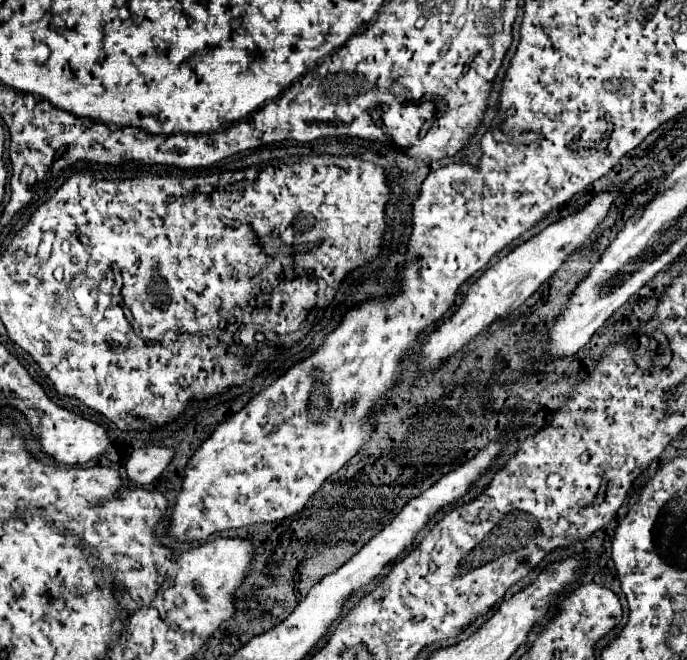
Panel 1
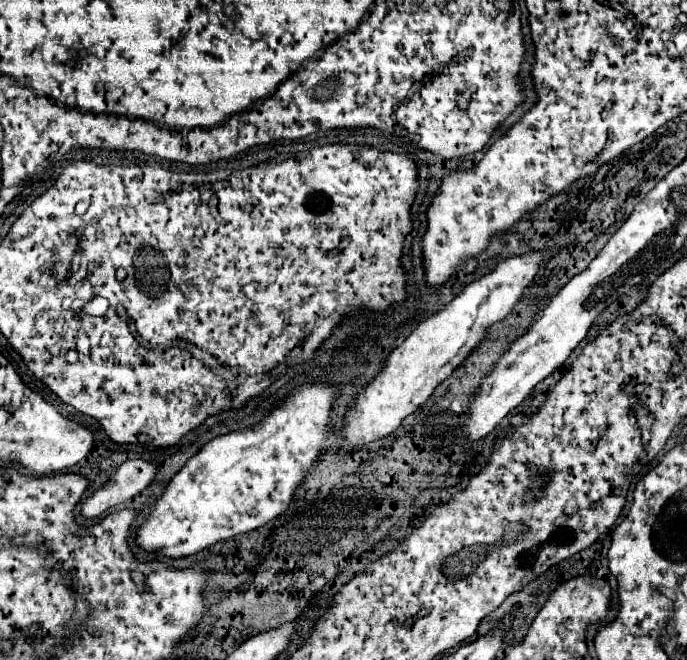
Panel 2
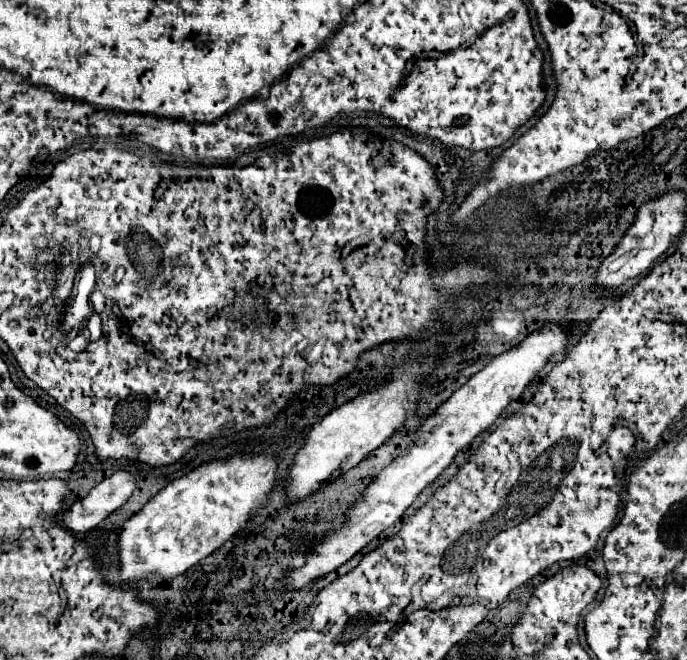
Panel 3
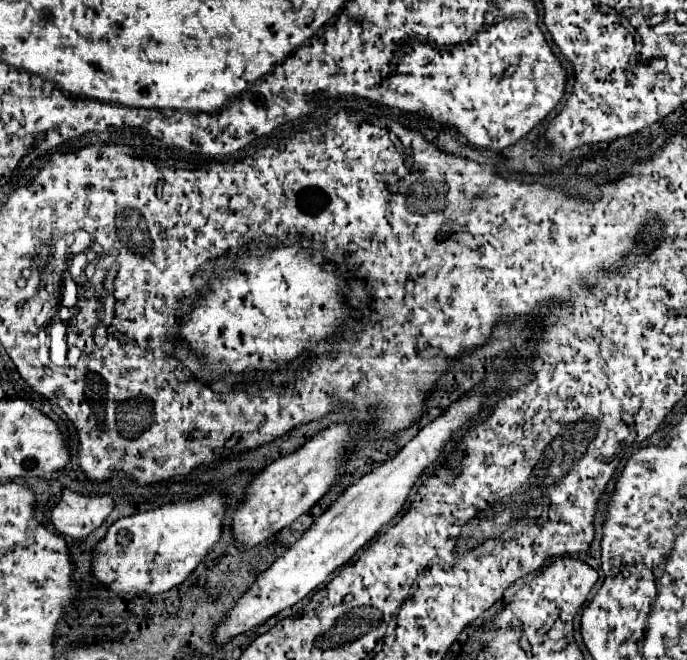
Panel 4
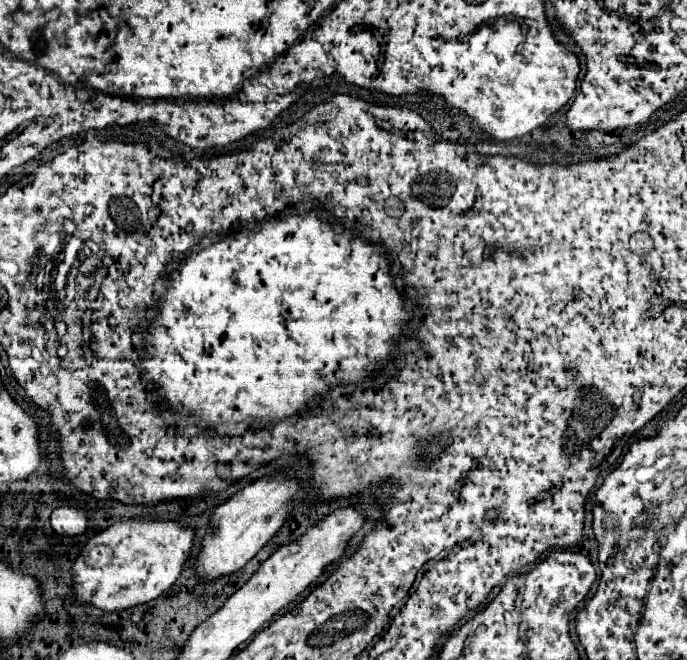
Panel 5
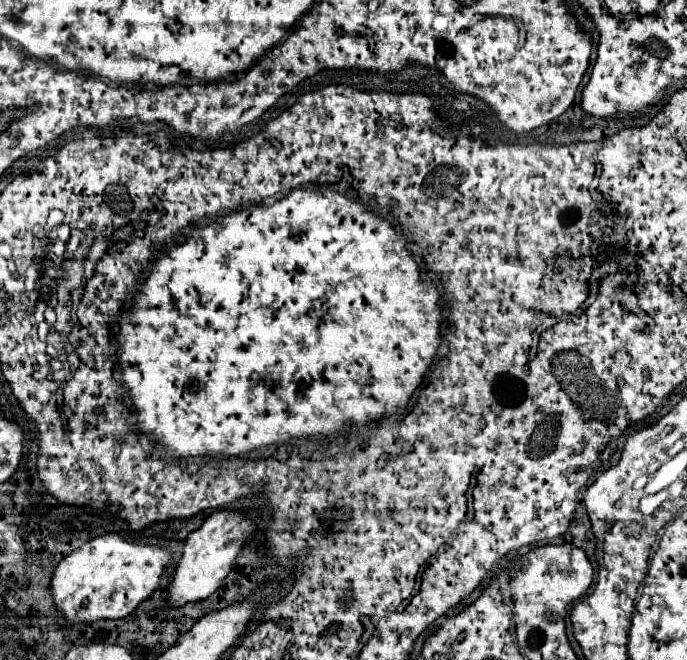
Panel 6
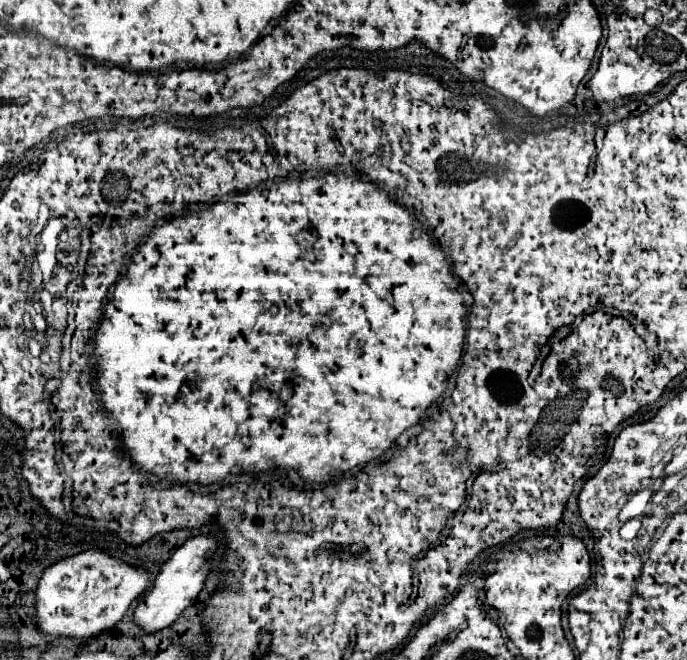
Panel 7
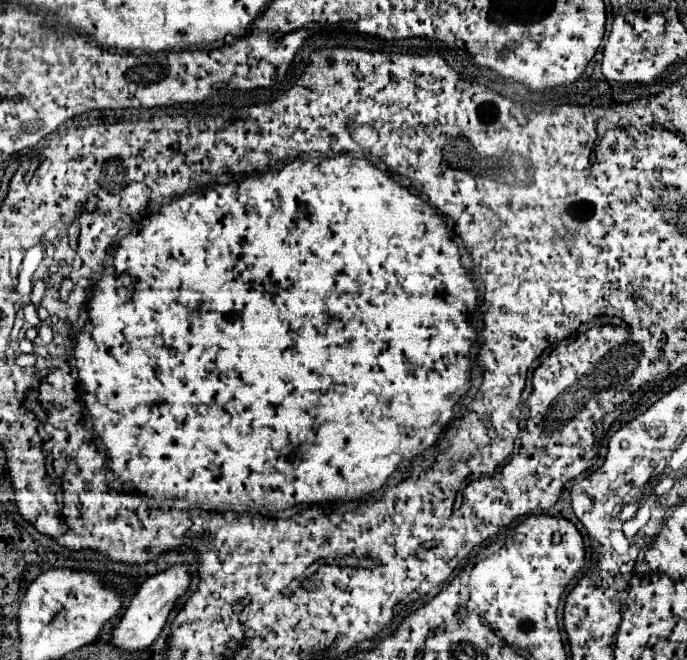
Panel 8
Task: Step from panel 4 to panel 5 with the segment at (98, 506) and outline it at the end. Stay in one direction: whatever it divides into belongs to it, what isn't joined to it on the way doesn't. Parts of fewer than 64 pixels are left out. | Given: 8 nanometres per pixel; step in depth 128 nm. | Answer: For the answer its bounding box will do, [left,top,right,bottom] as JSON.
[50,506,90,536]

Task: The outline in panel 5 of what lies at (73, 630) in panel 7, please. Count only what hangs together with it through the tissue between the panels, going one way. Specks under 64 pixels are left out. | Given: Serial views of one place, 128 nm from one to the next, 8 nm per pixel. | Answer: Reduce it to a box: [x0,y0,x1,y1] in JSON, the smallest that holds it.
[72,520,194,612]

